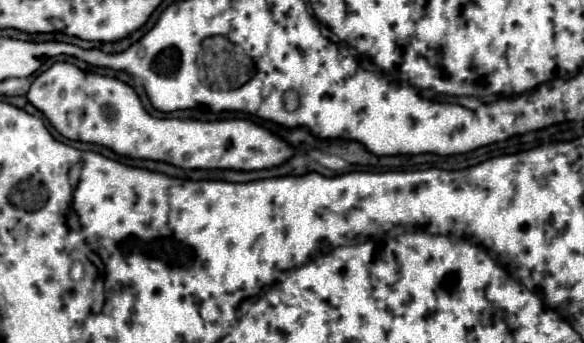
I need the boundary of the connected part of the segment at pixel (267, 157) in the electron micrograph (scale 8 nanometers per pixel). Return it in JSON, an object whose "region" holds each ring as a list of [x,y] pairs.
{"region":[[[55,62],[47,72],[39,74],[35,82],[31,84],[31,90],[27,94],[29,102],[47,116],[51,126],[69,140],[81,140],[89,144],[99,144],[111,148],[119,156],[135,158],[135,160],[157,160],[167,162],[185,170],[263,170],[283,164],[287,158],[291,158],[293,148],[285,144],[281,138],[265,130],[263,126],[257,126],[251,120],[215,120],[215,122],[199,122],[199,120],[179,120],[179,118],[155,118],[147,114],[143,104],[139,102],[139,96],[131,86],[117,78],[99,76],[91,72],[83,72],[73,64],[67,62]]]}

